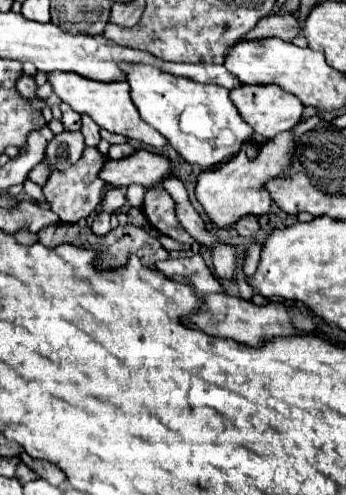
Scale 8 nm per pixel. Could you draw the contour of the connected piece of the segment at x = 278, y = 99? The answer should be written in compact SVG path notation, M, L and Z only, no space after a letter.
M242 84L240 88L234 88L230 92L230 100L238 108L240 116L254 128L254 132L268 140L272 140L276 134L280 134L284 130L292 130L302 120L302 112L304 112L304 104L296 96L284 92L280 86L272 86L272 84L270 86Z

